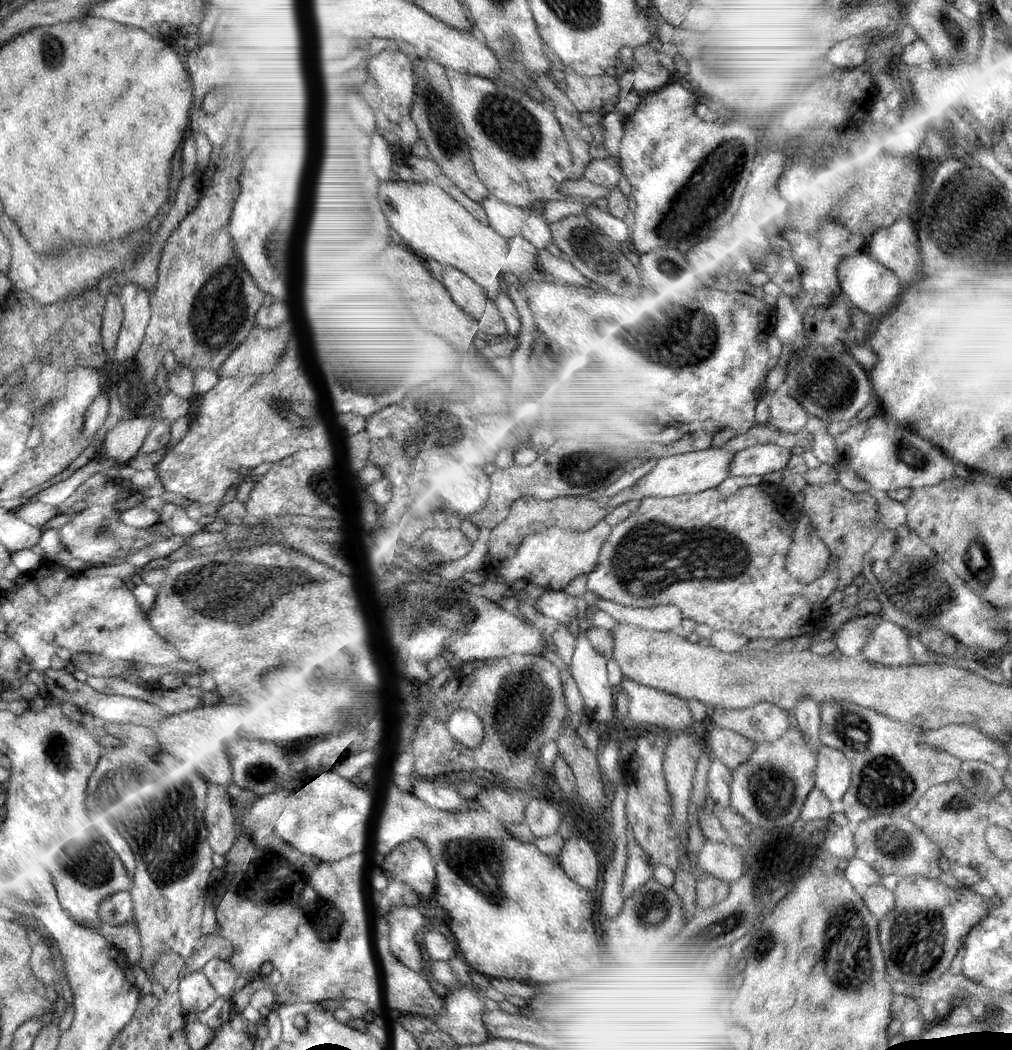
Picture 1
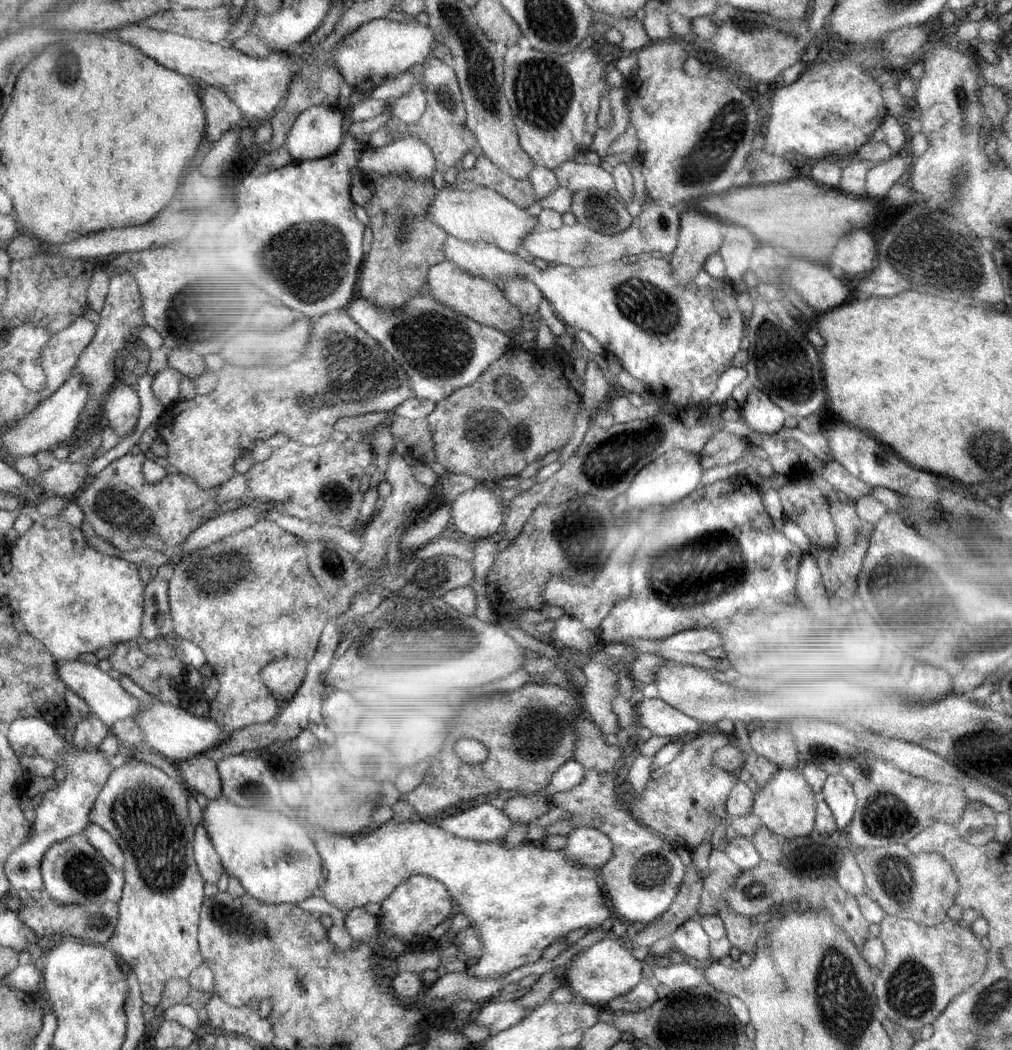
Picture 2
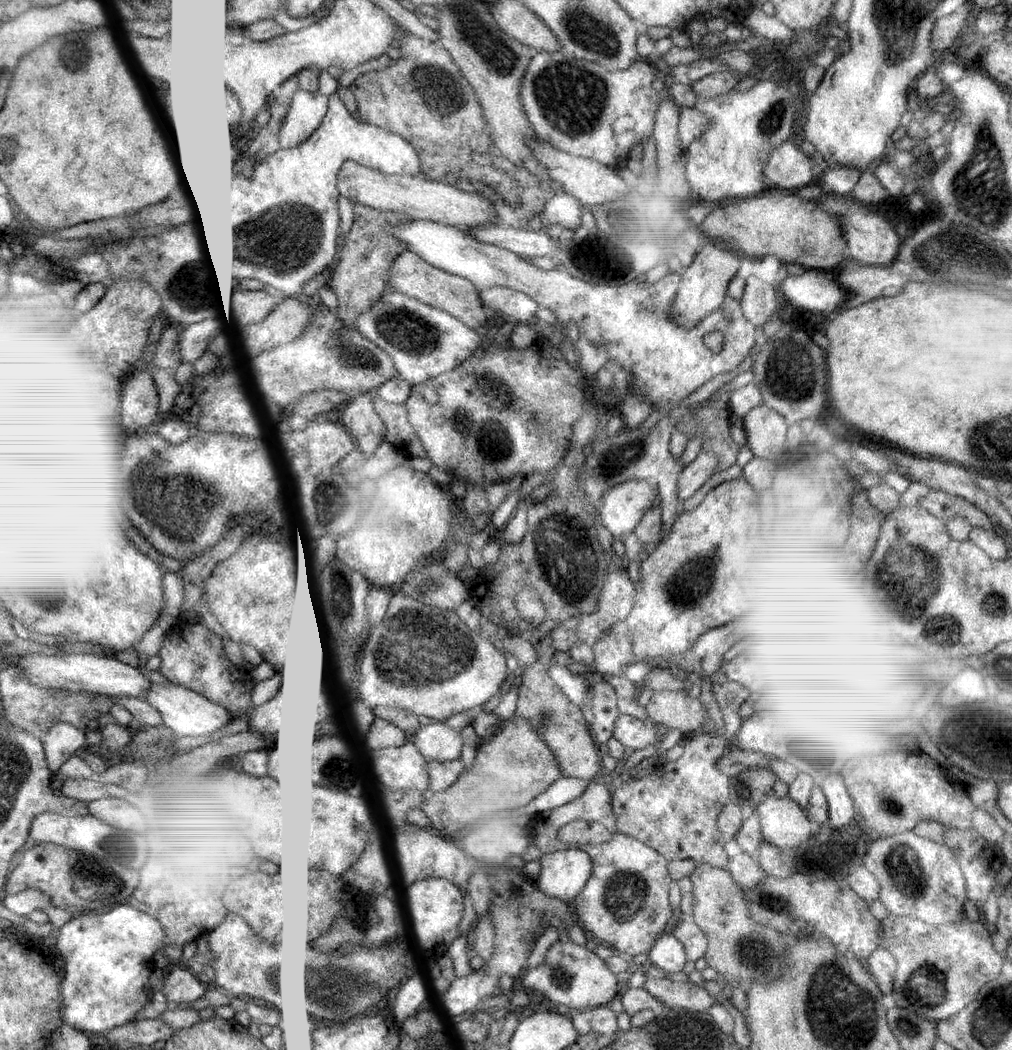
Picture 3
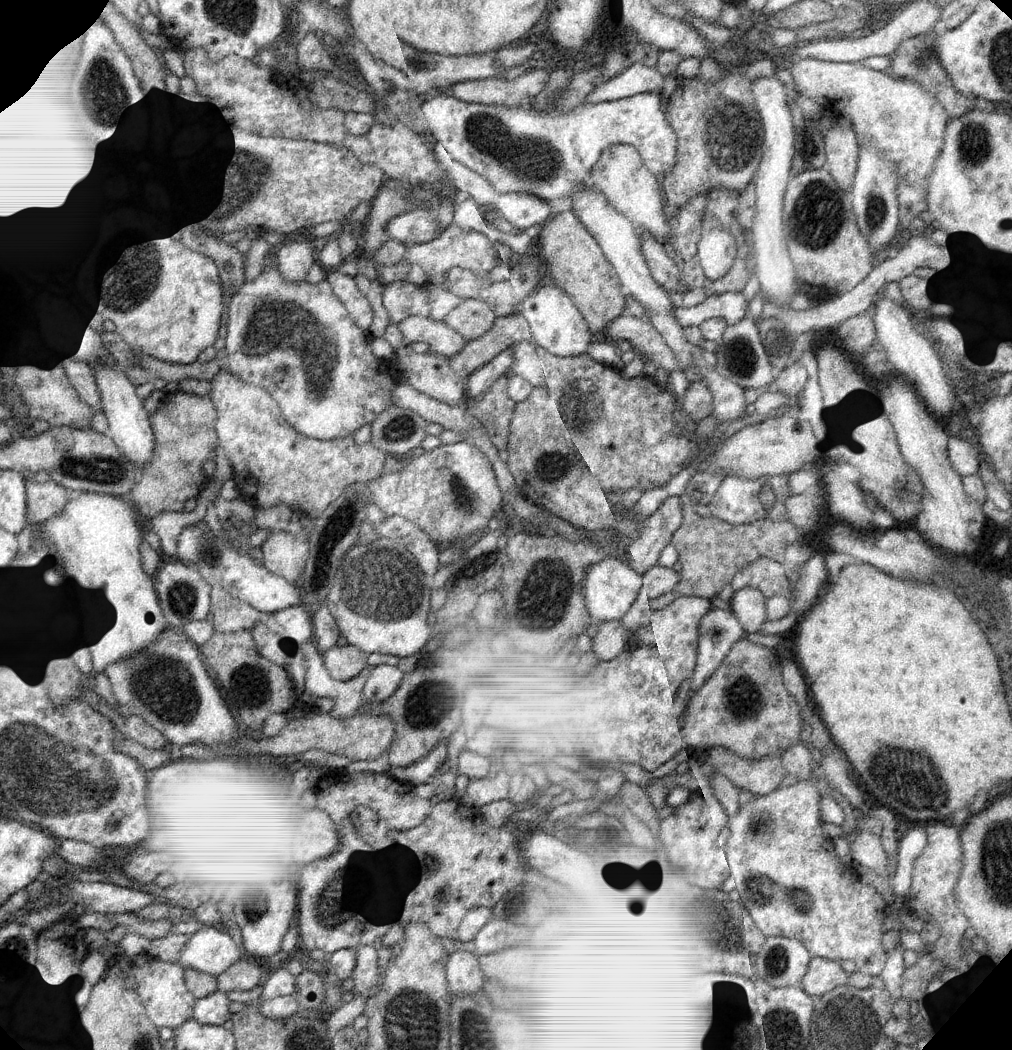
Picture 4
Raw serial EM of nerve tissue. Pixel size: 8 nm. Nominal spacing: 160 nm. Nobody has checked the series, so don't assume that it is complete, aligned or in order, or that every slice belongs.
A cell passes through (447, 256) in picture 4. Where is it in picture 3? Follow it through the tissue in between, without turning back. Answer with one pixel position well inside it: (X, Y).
(245, 308)

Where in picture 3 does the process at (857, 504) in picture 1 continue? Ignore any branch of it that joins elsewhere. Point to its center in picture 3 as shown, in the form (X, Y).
(866, 525)

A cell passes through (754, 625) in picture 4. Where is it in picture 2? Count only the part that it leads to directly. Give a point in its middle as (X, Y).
(761, 413)

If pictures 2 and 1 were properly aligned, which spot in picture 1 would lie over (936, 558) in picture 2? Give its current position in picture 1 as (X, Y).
(956, 554)

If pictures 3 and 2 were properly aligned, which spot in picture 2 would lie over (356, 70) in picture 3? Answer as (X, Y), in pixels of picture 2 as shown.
(372, 87)

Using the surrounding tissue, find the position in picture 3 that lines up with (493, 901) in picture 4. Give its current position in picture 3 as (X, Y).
(734, 811)

